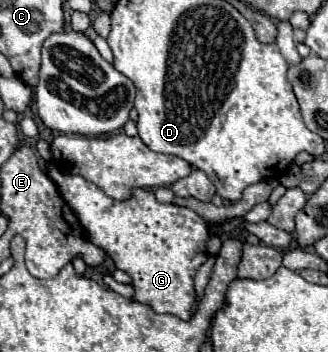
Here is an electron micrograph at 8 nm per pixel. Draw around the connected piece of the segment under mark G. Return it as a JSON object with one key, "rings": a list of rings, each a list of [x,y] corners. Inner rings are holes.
{"rings":[[[51,165],[49,177],[57,185],[65,203],[81,221],[87,239],[93,245],[101,247],[113,259],[117,269],[123,269],[131,275],[135,287],[133,299],[151,305],[155,313],[171,313],[175,317],[189,319],[197,299],[193,277],[195,271],[207,261],[207,239],[209,239],[207,223],[187,207],[159,203],[153,191],[149,189],[133,189],[129,201],[113,201],[111,197],[105,197],[105,193],[101,193],[101,189],[97,189],[97,185],[93,185],[91,181],[85,181],[81,175],[63,175],[59,169],[55,169],[55,165]]]}

